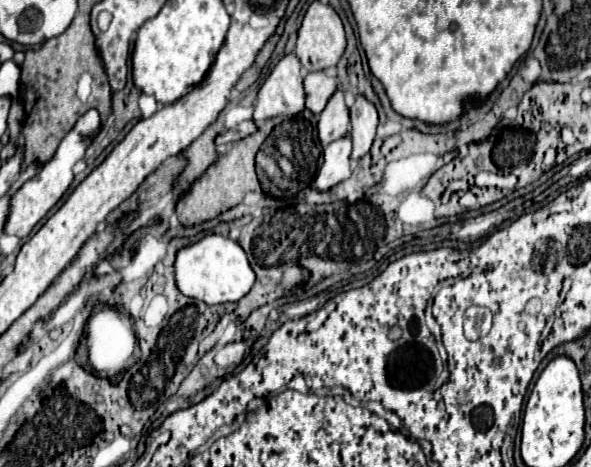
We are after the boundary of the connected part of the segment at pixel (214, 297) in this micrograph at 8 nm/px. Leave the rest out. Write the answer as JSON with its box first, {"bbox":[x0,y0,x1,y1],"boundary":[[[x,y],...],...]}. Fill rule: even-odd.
{"bbox":[176,235,256,305],"boundary":[[[208,235],[202,241],[182,249],[176,255],[176,285],[186,297],[204,301],[206,305],[240,301],[252,289],[256,273],[248,263],[244,249],[222,235]]]}

